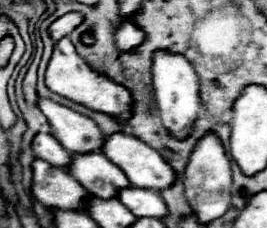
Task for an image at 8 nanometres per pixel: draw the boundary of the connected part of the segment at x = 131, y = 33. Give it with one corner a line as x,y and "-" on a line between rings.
124,19
124,25
120,25
120,29
116,29
114,41
120,51
130,51
132,47
136,47
144,41
144,33
140,29
136,29
136,25
132,21

